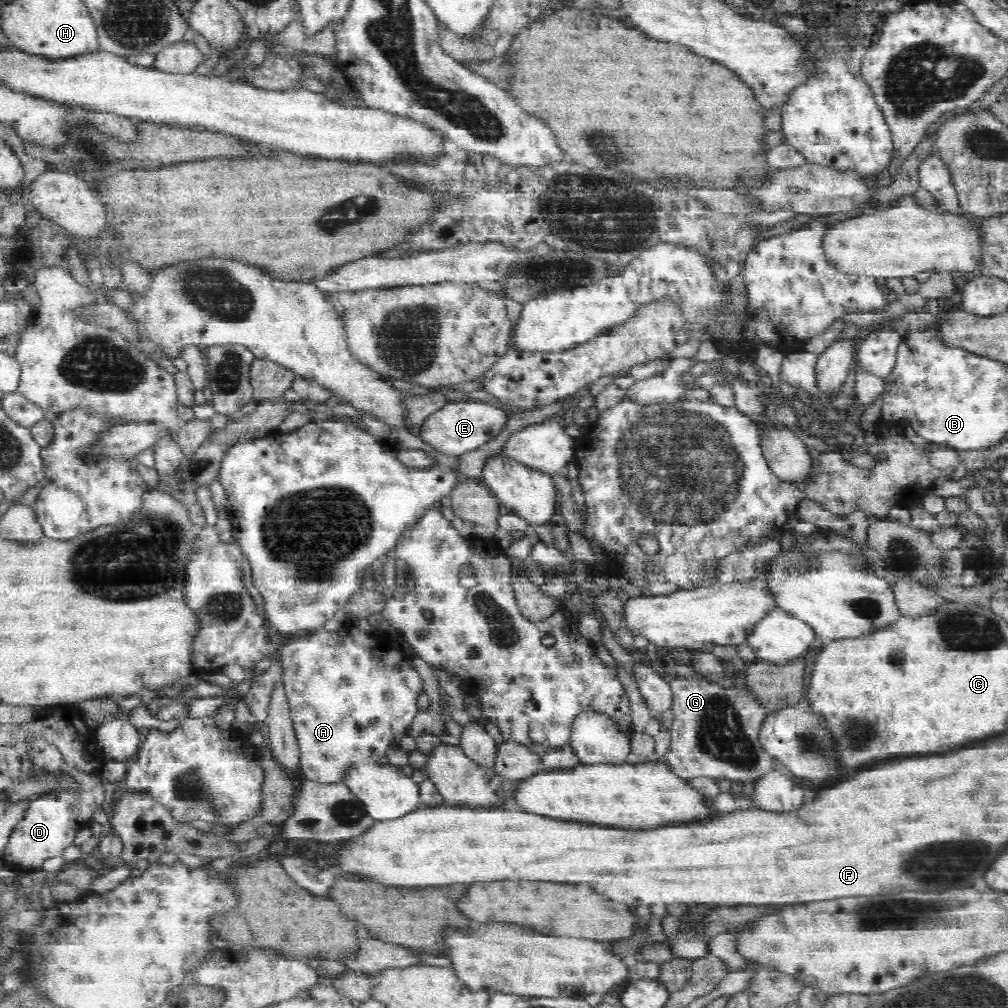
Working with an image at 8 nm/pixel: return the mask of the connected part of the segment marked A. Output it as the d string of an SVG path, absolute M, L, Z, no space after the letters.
M319 627L309 633L296 635L292 641L289 641L288 644L280 648L280 652L284 665L282 683L289 700L291 718L296 735L298 769L302 770L304 781L317 782L318 784L343 782L347 778L348 771L352 770L354 766L360 763L378 763L381 758L386 756L386 752L392 748L394 740L409 735L409 728L420 712L418 711L418 696L424 692L424 682L418 670L412 666L412 662L408 662L400 654L400 650L382 650L380 644L376 642L376 638L372 634L342 634L342 627L337 631L329 633L322 627Z

